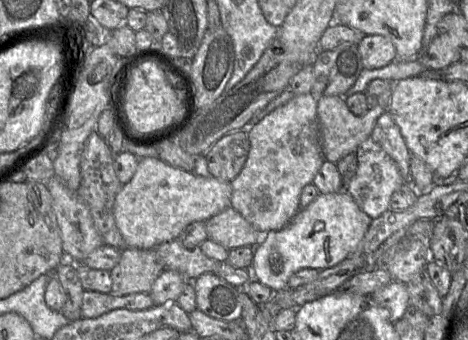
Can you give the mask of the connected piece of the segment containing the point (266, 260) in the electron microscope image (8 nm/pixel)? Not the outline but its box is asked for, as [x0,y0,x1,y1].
[247,190,371,292]

